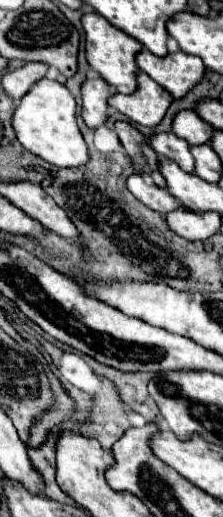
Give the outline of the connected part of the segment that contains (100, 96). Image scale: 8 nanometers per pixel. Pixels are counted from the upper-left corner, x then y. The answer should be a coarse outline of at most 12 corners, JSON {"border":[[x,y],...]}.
{"border":[[101,77],[81,85],[81,117],[97,129],[115,93]]}

